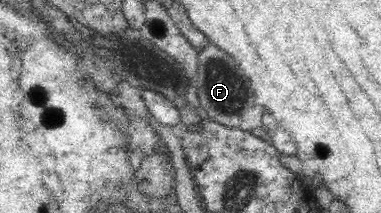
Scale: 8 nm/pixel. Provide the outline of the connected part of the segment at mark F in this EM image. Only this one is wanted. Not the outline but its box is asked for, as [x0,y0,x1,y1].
[195,43,265,132]

